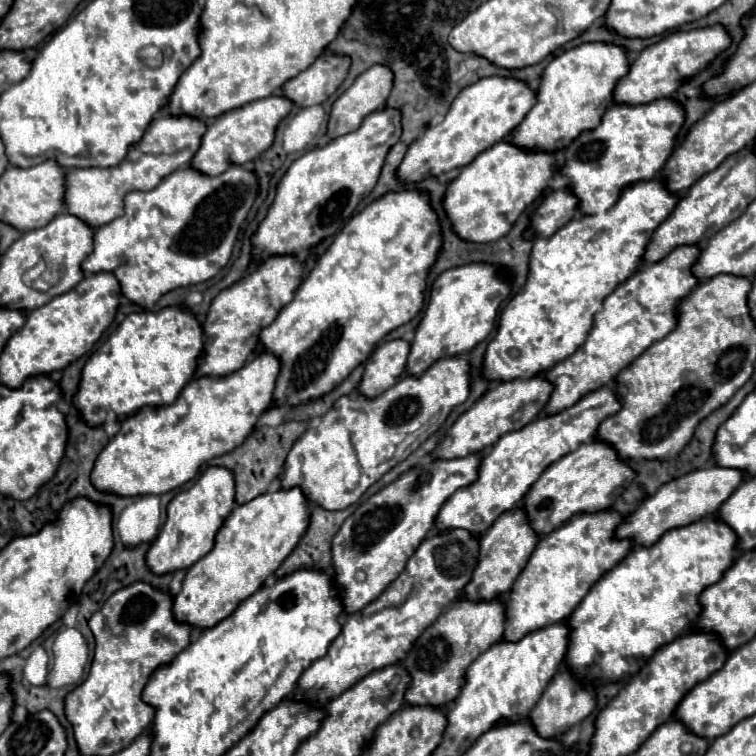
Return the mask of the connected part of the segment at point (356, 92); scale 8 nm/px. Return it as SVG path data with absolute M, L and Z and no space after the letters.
M375 64L369 70L365 70L353 82L353 86L349 86L335 100L331 116L329 116L329 130L327 130L329 138L337 138L337 136L343 136L343 134L349 134L349 132L357 130L367 114L371 114L373 110L379 110L379 108L385 106L385 102L387 102L387 98L391 94L391 88L393 88L393 70L387 64Z

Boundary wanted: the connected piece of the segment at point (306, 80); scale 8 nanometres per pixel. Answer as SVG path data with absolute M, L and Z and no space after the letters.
M325 50L305 72L287 80L281 94L293 100L299 108L309 108L325 102L345 80L351 68L351 58Z

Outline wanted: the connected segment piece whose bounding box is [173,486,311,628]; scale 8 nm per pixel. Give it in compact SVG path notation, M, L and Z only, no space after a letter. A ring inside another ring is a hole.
M299 486L265 492L251 502L233 508L217 534L213 550L189 568L183 588L175 596L173 604L177 620L185 620L195 628L211 628L217 620L229 616L241 600L257 592L257 588L261 588L263 582L275 574L281 562L293 552L307 532L309 520L311 502Z

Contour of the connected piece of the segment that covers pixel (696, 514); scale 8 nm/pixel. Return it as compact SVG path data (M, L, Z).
M711 466L675 478L663 484L651 498L647 498L633 514L623 520L621 528L617 528L617 538L631 538L635 544L645 546L653 544L653 540L659 540L669 528L679 528L681 524L691 524L693 520L715 516L721 504L737 490L743 476L745 474L735 468Z

